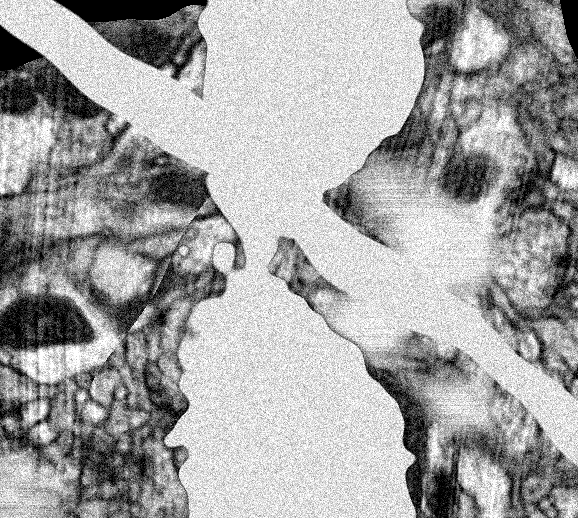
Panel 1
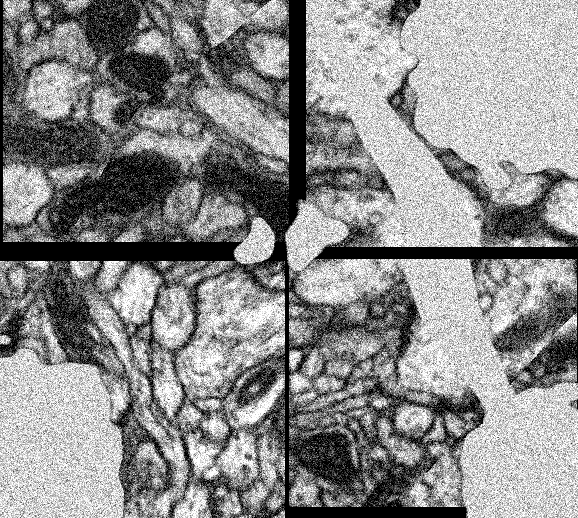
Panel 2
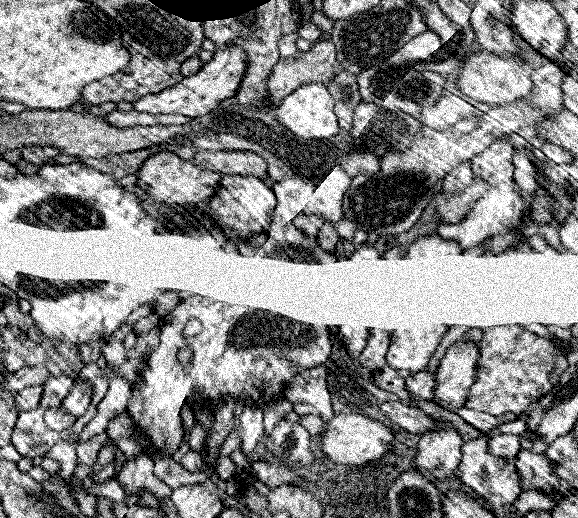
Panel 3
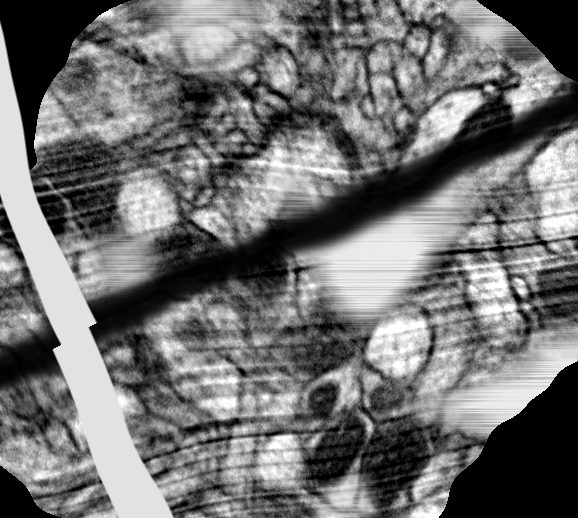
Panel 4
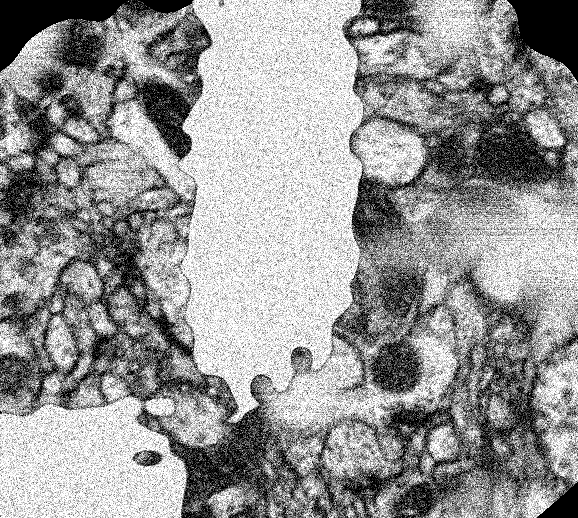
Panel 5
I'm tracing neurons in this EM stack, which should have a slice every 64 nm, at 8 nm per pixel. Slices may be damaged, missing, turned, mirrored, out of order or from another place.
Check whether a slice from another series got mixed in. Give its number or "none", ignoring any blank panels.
none

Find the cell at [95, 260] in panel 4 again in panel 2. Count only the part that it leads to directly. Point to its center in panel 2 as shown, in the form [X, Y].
[167, 385]

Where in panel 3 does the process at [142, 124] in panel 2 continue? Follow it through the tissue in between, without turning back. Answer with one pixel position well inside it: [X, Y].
[446, 112]

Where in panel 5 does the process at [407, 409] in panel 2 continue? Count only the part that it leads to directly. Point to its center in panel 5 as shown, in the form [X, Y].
[80, 285]

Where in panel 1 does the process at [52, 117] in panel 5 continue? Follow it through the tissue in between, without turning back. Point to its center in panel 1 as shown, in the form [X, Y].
[8, 420]

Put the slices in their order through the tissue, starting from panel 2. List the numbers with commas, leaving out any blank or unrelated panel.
2, 3, 4, 1, 5

